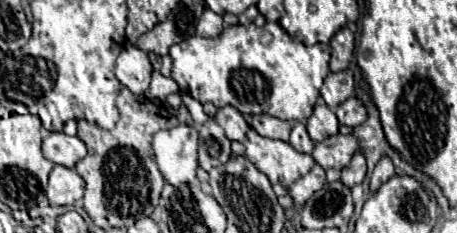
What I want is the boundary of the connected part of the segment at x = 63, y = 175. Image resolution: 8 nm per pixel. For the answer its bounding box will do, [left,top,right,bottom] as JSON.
[46,165,84,205]

